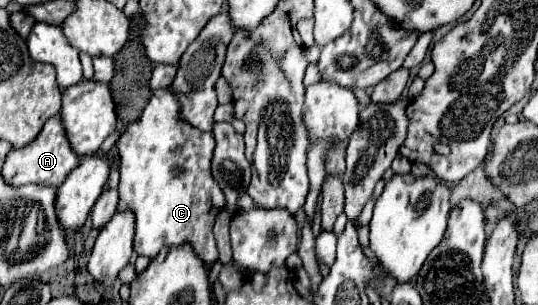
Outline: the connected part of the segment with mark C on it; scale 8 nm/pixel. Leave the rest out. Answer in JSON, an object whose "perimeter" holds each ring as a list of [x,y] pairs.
{"perimeter":[[[155,89],[141,119],[131,123],[119,139],[119,209],[131,207],[135,213],[133,249],[139,255],[153,259],[163,245],[191,243],[207,265],[219,259],[213,223],[225,197],[211,175],[213,149],[211,131],[197,131],[181,119],[181,105],[173,91]]]}

